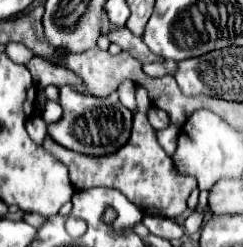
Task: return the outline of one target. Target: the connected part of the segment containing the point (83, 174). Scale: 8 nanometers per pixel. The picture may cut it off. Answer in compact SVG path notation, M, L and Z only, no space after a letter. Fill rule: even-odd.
M137 87L137 113L133 117L133 131L125 147L111 155L91 157L75 151L67 151L59 143L55 143L49 135L45 137L43 145L53 155L57 155L67 167L69 167L69 181L75 189L91 189L91 187L113 187L119 189L133 205L137 205L145 215L163 215L167 219L179 217L187 209L187 197L197 187L195 179L189 179L185 175L177 175L173 171L171 157L163 151L163 147L155 139L155 131L147 121L147 109L151 107L147 91L143 87Z

